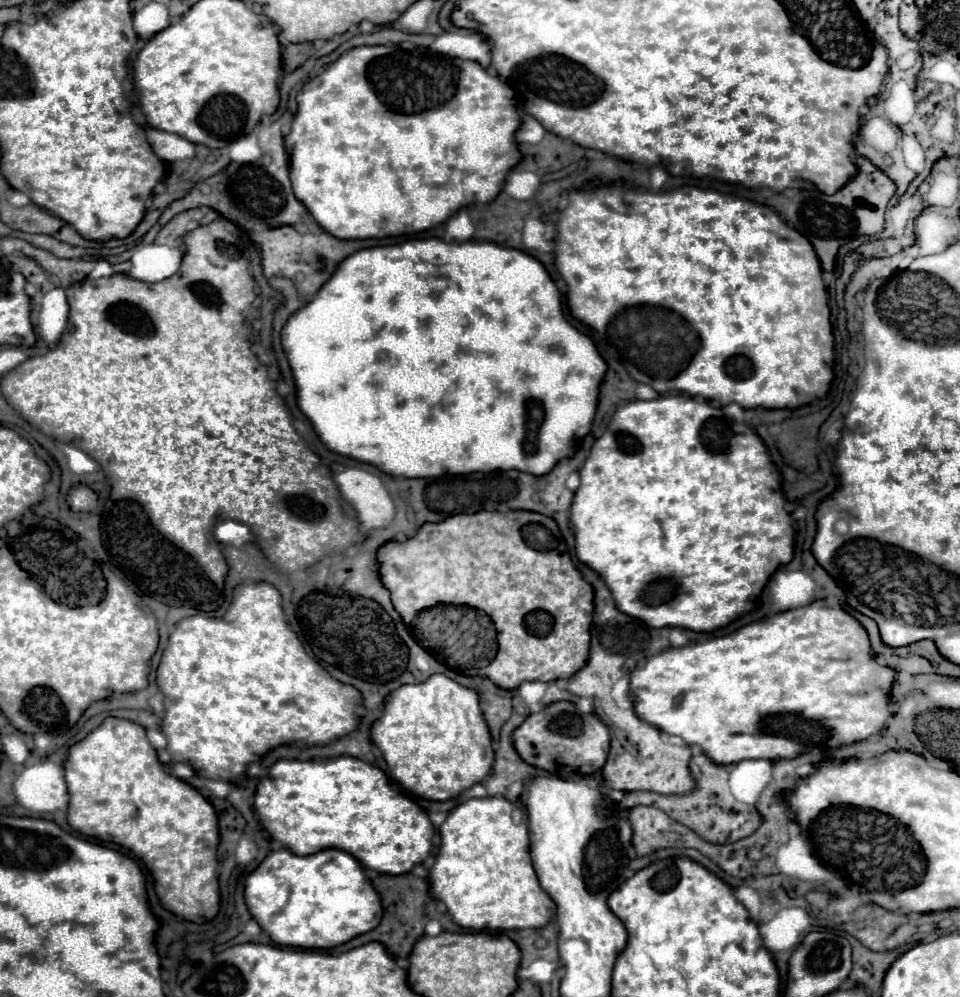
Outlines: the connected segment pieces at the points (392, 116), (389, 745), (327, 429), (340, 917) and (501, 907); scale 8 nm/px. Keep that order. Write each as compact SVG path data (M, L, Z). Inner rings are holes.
M397 45L355 47L343 53L315 79L307 81L303 89L297 93L297 113L293 115L291 131L285 135L285 149L289 153L289 179L293 185L293 193L307 207L313 219L317 219L319 227L337 239L381 239L381 235L399 237L427 231L447 221L453 213L457 213L471 201L489 203L499 195L507 171L521 161L521 155L515 145L515 131L519 129L521 119L517 115L515 105L517 99L513 99L513 89L505 81L501 81L493 71L481 69L477 61L453 59L425 49L405 51Z
M431 675L423 683L401 685L391 691L383 699L381 717L371 725L371 743L381 751L391 777L403 789L431 801L447 801L457 797L461 791L483 781L493 765L491 735L479 709L477 693L445 675Z
M411 239L401 245L361 249L343 259L317 295L287 319L281 329L281 345L293 371L297 405L313 423L319 439L331 451L371 463L393 477L441 477L445 473L467 475L505 469L545 475L559 459L573 455L575 437L585 437L589 433L597 407L599 385L607 371L607 365L597 353L593 341L571 327L565 319L561 295L545 267L523 251L501 247L491 241L445 243L439 239Z
M287 849L271 851L245 879L245 903L259 927L279 945L327 949L375 929L383 909L361 865L341 849L299 857Z
M505 797L467 799L439 827L439 851L429 869L429 895L445 903L459 927L475 931L539 929L553 915L553 901L537 883L529 855L527 813Z

